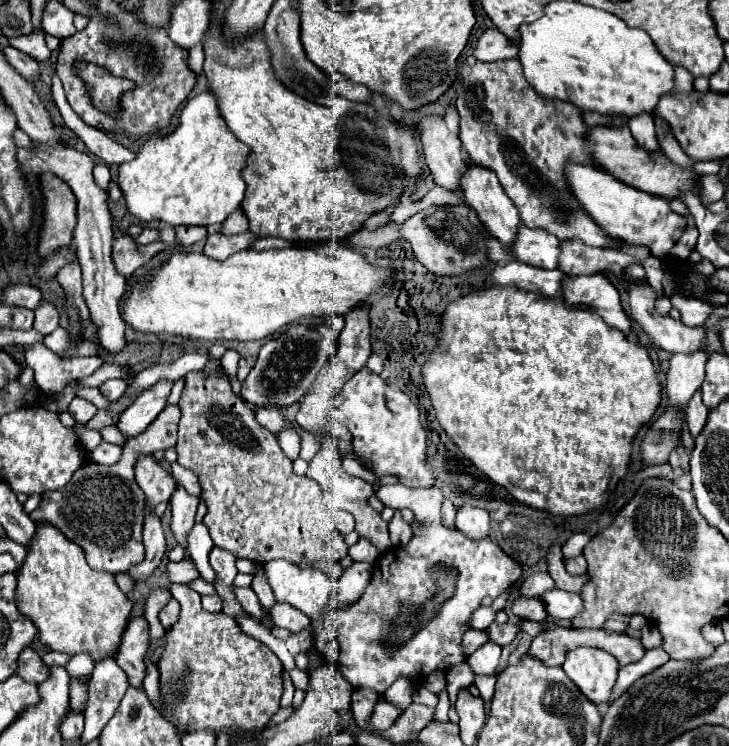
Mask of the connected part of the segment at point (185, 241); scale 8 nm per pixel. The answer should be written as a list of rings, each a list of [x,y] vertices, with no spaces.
[[[176,226],[176,234],[178,234],[178,244],[180,246],[190,246],[198,240],[206,240],[208,230],[204,226]]]

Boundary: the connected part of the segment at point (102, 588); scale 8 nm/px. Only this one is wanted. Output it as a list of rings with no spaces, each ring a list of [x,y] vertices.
[[[44,522],[36,526],[16,580],[18,610],[32,618],[44,646],[68,654],[90,652],[96,662],[116,654],[132,604],[116,586],[114,576],[92,570],[84,558],[84,550],[78,544],[70,544],[56,526]]]

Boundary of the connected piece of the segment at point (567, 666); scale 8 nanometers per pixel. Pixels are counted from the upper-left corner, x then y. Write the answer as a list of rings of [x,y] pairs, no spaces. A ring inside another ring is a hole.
[[[580,646],[568,652],[562,668],[568,678],[584,692],[584,696],[596,704],[608,700],[618,676],[618,662],[614,656],[590,646]]]

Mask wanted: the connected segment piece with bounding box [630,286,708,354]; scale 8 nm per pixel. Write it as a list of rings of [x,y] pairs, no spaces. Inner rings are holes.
[[[630,286],[630,314],[650,336],[650,340],[670,354],[692,354],[698,350],[706,352],[706,328],[690,328],[682,320],[660,316],[654,310],[654,300],[656,294],[650,286]]]

